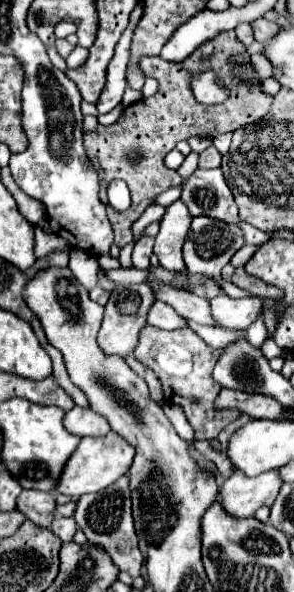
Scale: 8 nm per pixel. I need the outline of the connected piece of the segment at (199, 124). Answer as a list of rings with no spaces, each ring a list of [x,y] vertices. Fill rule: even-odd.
[[[225,31],[219,37],[203,43],[197,51],[191,53],[191,57],[187,57],[181,63],[169,63],[169,61],[163,61],[161,57],[143,57],[141,67],[145,75],[157,79],[159,83],[157,93],[149,99],[141,99],[139,103],[129,105],[117,123],[109,127],[99,125],[95,131],[83,133],[87,157],[99,173],[99,185],[101,185],[99,199],[105,201],[105,189],[109,181],[113,179],[123,179],[131,189],[131,201],[133,201],[131,207],[127,211],[119,211],[119,215],[117,213],[107,215],[115,231],[115,243],[119,247],[125,247],[127,243],[133,241],[131,225],[155,201],[155,197],[163,193],[165,189],[175,187],[183,181],[179,175],[169,175],[169,169],[163,165],[163,157],[179,141],[185,141],[191,135],[217,137],[221,133],[229,133],[249,123],[255,123],[269,113],[273,105],[273,97],[263,93],[253,63],[251,61],[247,61],[245,65],[231,63],[231,57],[243,51],[245,51],[245,45],[235,37],[235,31]],[[205,69],[211,69],[219,77],[219,81],[227,85],[229,97],[223,105],[201,105],[195,101],[191,93],[191,77],[193,73],[201,73]],[[133,149],[143,153],[143,161],[137,165],[131,165],[125,159],[125,153]]]

